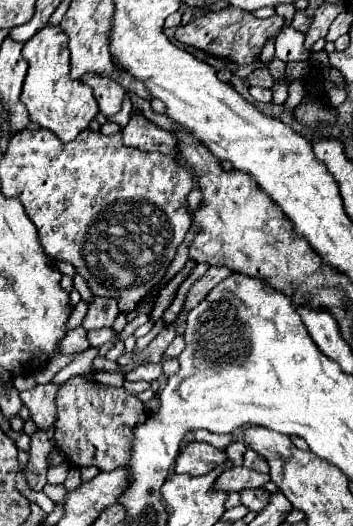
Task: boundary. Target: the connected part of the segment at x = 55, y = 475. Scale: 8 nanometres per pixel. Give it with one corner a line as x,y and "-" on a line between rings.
58,464
58,466
48,468
48,482
50,484
64,484
66,476
68,476
68,466
66,464

